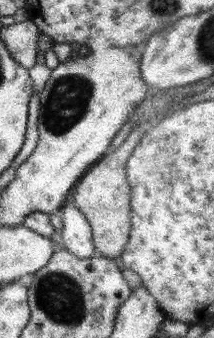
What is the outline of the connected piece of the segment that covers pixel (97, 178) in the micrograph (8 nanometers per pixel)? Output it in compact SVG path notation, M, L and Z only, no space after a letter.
M148 125L134 127L122 145L112 154L103 156L88 169L80 182L72 189L69 199L84 214L92 228L92 241L97 255L118 260L126 247L131 232L131 197L130 185L126 179L126 163L133 149L138 145Z

